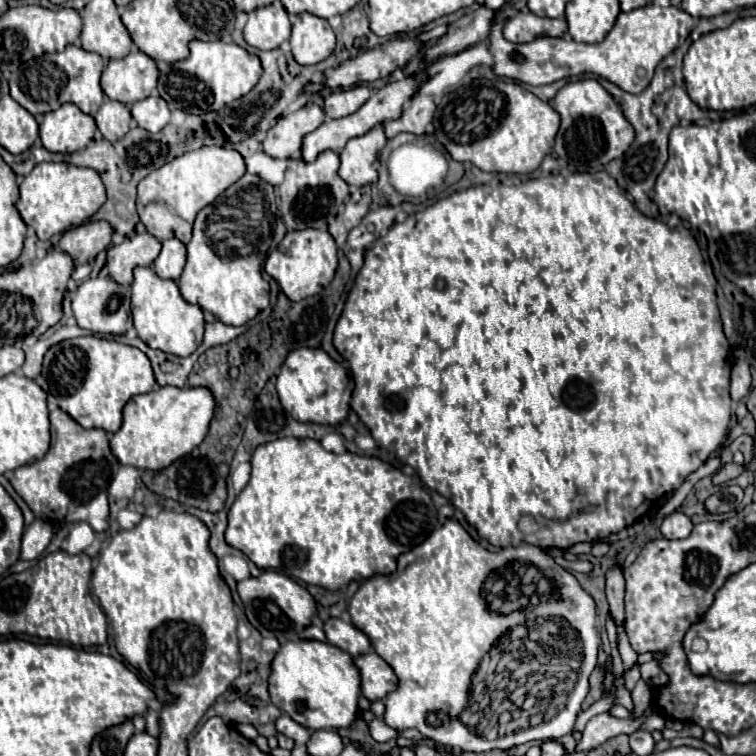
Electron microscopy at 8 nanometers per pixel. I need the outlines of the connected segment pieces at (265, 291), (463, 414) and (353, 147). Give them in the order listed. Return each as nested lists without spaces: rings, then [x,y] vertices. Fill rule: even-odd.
[[[244,174],[196,216],[194,234],[188,244],[188,260],[178,280],[184,300],[202,306],[202,310],[212,312],[224,324],[242,326],[252,320],[270,304],[270,286],[262,278],[270,238],[270,210],[262,180],[254,174]]]
[[[547,155],[542,161],[539,168],[531,174],[513,175],[503,173],[494,174],[494,178],[490,178],[490,182],[484,184],[476,184],[472,188],[462,188],[457,191],[457,183],[452,185],[452,196],[440,198],[436,204],[428,206],[424,212],[416,212],[410,214],[406,218],[406,222],[402,224],[394,224],[384,236],[380,236],[374,246],[366,252],[364,256],[364,266],[358,272],[354,286],[348,294],[346,306],[342,310],[342,316],[336,324],[334,330],[334,346],[336,350],[342,354],[346,366],[350,368],[352,380],[354,380],[354,392],[352,392],[352,410],[362,418],[362,422],[370,428],[372,438],[378,442],[378,446],[382,446],[388,452],[394,452],[404,464],[410,464],[414,470],[418,470],[418,476],[422,478],[422,482],[430,488],[440,492],[444,498],[448,498],[456,508],[460,508],[466,516],[466,520],[478,530],[478,534],[482,538],[486,538],[490,544],[494,546],[520,546],[520,544],[534,544],[538,548],[570,548],[578,542],[590,542],[594,538],[606,538],[612,532],[620,532],[626,526],[634,524],[634,520],[642,518],[648,510],[650,504],[656,504],[662,496],[674,492],[686,478],[688,474],[696,472],[706,460],[708,456],[720,446],[720,442],[724,440],[724,434],[728,430],[730,424],[730,368],[732,368],[732,358],[730,358],[730,344],[722,332],[722,322],[718,310],[716,296],[716,279],[714,277],[711,265],[705,262],[700,254],[700,248],[694,240],[694,236],[690,234],[690,230],[686,230],[683,225],[677,228],[668,228],[664,222],[659,219],[648,218],[644,216],[620,190],[620,186],[616,184],[616,180],[606,174],[606,172],[574,172],[571,175],[560,175],[551,173],[551,159],[556,159],[551,155]],[[530,514],[536,522],[538,522],[538,532],[526,536],[524,532],[520,532],[518,522],[522,516]]]
[[[372,128],[364,136],[352,138],[340,152],[338,174],[350,186],[366,186],[378,180],[378,154],[386,144],[384,128]]]

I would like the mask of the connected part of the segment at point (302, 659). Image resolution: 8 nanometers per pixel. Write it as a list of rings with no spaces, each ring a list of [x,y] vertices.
[[[316,640],[286,642],[274,658],[270,674],[270,698],[282,712],[310,732],[354,726],[360,712],[360,694],[360,672],[354,658],[332,644]]]

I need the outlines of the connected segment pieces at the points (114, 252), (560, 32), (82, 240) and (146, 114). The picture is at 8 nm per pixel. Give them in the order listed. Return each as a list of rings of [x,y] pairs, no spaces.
[[[136,230],[134,238],[126,238],[122,244],[108,248],[106,268],[110,278],[118,284],[132,284],[132,270],[136,266],[152,266],[160,254],[162,244],[147,233]]]
[[[518,12],[504,24],[504,38],[516,44],[532,42],[538,36],[564,36],[568,22],[564,18],[540,18],[532,12]]]
[[[106,220],[86,222],[76,228],[70,228],[60,238],[60,248],[70,254],[78,264],[94,260],[98,252],[106,250],[112,244],[114,228]]]
[[[150,96],[146,100],[136,102],[130,112],[136,124],[148,132],[160,132],[170,122],[168,104],[160,96]]]

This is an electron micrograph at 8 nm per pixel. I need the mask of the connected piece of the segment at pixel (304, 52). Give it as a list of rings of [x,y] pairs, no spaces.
[[[304,12],[292,22],[290,46],[298,64],[318,64],[334,52],[336,38],[324,18]]]

